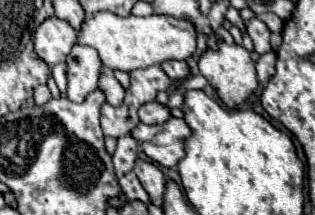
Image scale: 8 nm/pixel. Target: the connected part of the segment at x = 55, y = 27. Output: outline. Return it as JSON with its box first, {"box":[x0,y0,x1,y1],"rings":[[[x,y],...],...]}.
{"box":[34,17,78,67],"rings":[[[48,17],[34,33],[34,51],[36,55],[54,67],[60,61],[66,61],[72,45],[78,35],[74,27],[58,17]]]}

